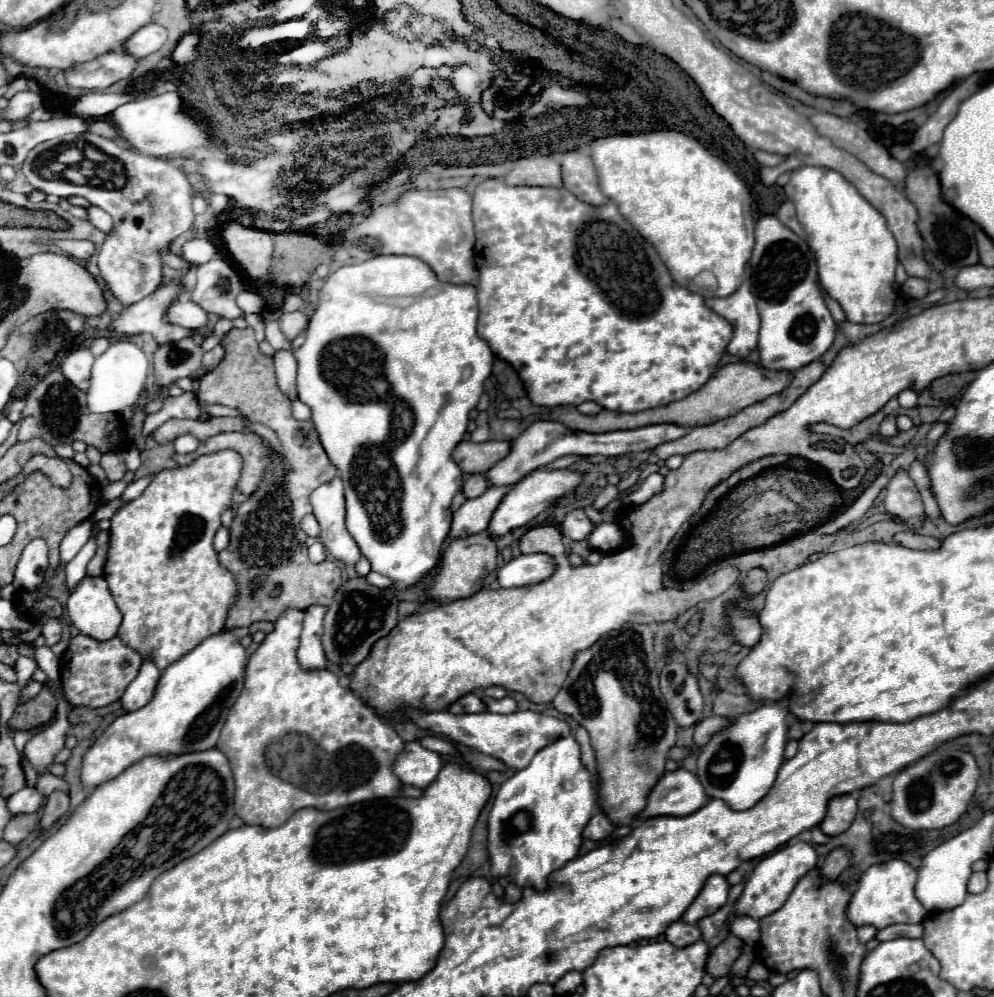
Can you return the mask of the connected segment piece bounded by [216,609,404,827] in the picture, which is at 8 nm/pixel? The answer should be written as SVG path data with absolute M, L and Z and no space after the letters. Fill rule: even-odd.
M286 609L274 621L274 631L250 655L244 689L228 713L216 745L228 757L234 773L234 811L248 825L280 827L302 807L330 811L368 799L398 795L400 781L392 773L392 761L402 751L404 741L356 693L344 689L334 673L328 669L308 673L298 667L296 649L300 645L302 623L304 613L300 609ZM288 733L306 735L324 751L360 749L360 785L346 791L312 795L274 775L266 761L266 749Z

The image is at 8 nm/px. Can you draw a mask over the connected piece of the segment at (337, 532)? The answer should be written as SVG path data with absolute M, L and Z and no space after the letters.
M334 477L330 483L320 485L312 491L310 503L320 523L320 539L328 553L344 565L356 565L362 557L356 541L344 527L344 493L342 479Z

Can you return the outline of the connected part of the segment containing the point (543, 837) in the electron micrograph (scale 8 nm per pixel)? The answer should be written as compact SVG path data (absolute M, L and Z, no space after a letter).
M574 735L560 737L540 749L526 769L502 783L488 815L488 855L492 877L508 877L520 889L548 889L552 871L578 855L582 831L592 819L596 797L590 773L580 763L580 745Z

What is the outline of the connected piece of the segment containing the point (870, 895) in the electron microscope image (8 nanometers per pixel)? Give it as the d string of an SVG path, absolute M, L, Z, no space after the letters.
M902 859L872 865L858 879L856 891L846 907L846 919L856 927L874 925L876 929L884 929L894 923L922 923L922 919L928 913L924 911L922 903L914 897L914 883L916 883L916 869L912 869Z

